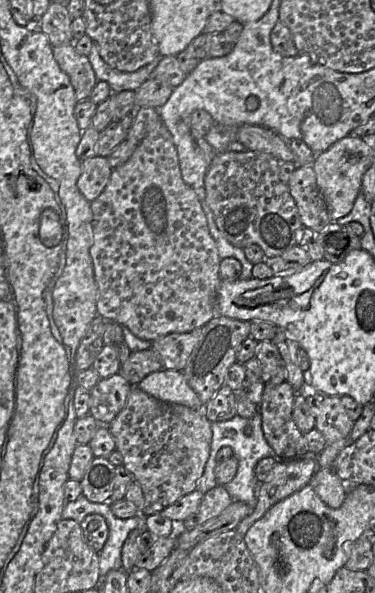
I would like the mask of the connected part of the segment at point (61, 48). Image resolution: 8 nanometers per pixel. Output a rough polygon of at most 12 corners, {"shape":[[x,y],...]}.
{"shape":[[73,44],[54,46],[77,102],[89,99],[98,80],[88,56]]}

